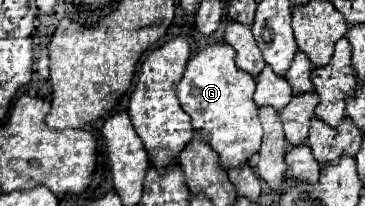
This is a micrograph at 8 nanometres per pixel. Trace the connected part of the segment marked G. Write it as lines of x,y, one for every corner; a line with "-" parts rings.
226,42
208,44
202,52
188,60
184,78
176,94
180,106
192,118
192,126
208,136
208,144
218,152
222,168
234,168
248,162
258,152
262,140
262,126
258,120
258,106
252,100
254,78
240,70
234,62
236,50

